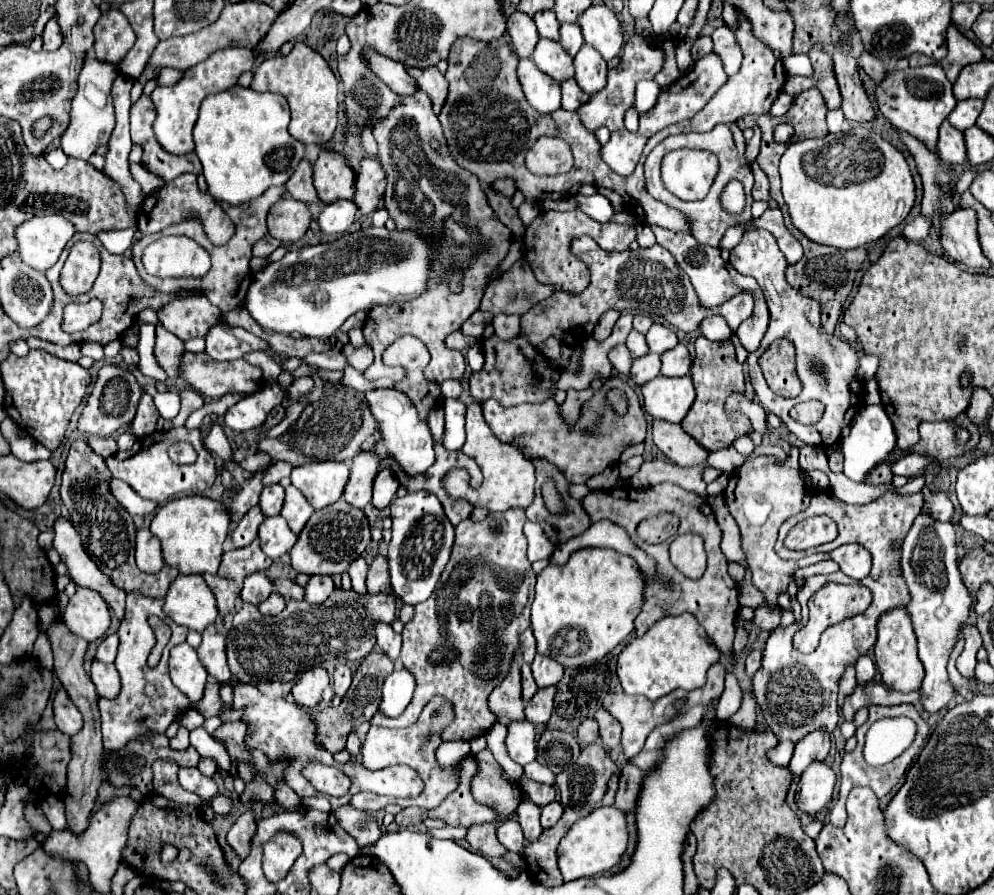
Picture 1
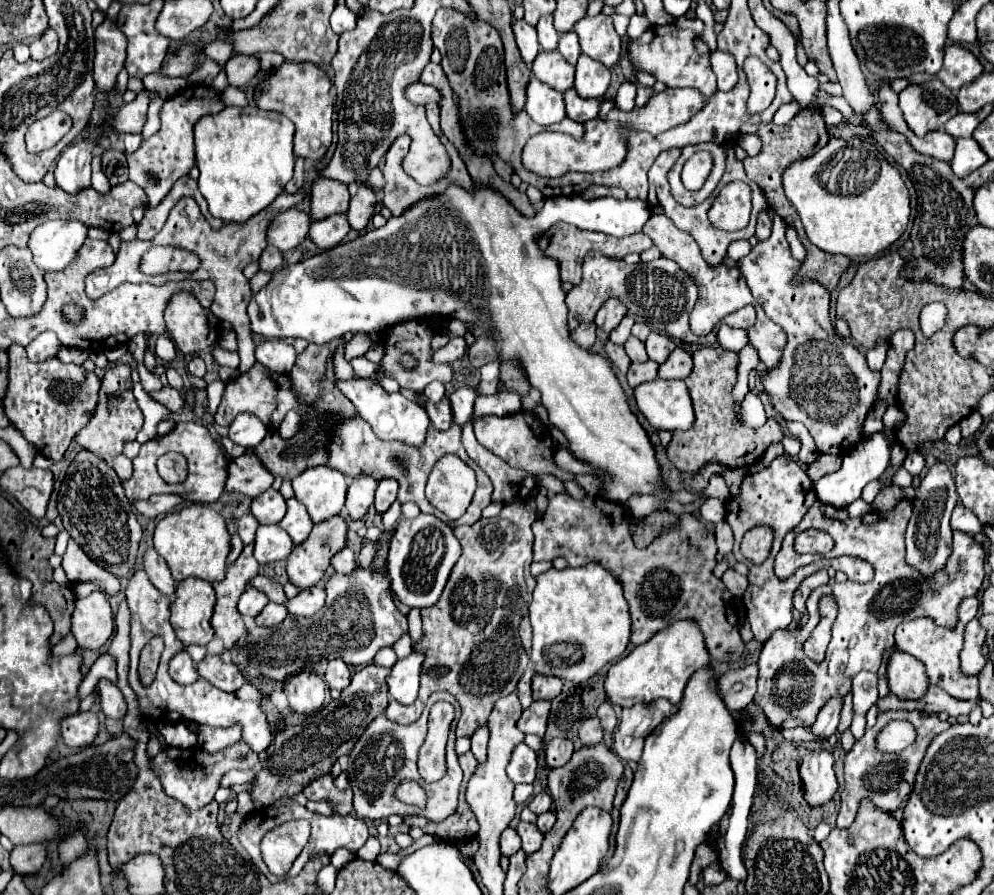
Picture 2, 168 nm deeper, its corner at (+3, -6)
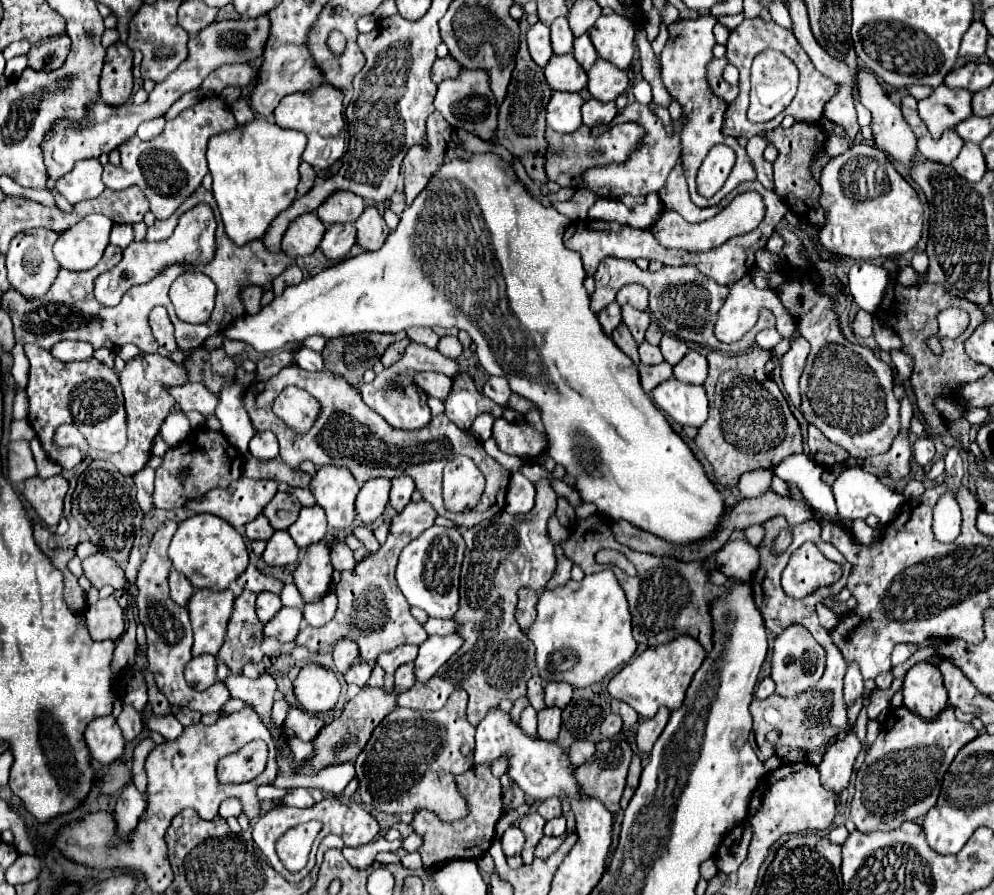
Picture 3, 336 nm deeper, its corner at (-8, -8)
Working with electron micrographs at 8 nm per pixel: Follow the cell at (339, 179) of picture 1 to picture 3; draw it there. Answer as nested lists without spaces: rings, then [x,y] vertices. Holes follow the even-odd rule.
[[[338,190],[324,200],[316,214],[324,224],[336,224],[336,222],[354,222],[364,210],[364,200],[356,196],[354,192]]]

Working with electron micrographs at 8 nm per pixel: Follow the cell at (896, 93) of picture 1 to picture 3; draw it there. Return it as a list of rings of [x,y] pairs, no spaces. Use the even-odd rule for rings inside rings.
[[[942,84],[928,98],[918,100],[918,114],[930,134],[938,140],[944,130],[954,128],[958,122],[972,116],[970,98],[972,94],[968,90],[952,90]]]

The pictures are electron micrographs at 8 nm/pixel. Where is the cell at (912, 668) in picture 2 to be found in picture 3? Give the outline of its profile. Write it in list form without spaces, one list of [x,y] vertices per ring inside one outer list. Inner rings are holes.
[[[918,662],[906,672],[902,694],[904,706],[926,720],[936,718],[948,706],[942,674],[938,666],[930,662]]]

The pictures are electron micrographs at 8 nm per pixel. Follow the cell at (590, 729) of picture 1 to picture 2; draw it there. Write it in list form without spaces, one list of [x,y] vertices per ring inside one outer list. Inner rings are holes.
[[[599,718],[585,720],[579,728],[579,738],[581,738],[581,744],[585,744],[585,746],[599,744],[603,740],[603,728],[601,728]]]

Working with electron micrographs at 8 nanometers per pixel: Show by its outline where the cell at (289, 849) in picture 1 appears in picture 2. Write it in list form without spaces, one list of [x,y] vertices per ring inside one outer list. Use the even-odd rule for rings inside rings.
[[[291,820],[269,830],[261,840],[261,854],[271,874],[285,878],[309,840],[309,822]]]

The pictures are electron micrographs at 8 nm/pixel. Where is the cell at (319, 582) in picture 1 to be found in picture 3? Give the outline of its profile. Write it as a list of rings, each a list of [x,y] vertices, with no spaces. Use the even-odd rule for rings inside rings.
[[[328,592],[318,602],[310,602],[304,606],[304,622],[310,626],[324,626],[326,622],[332,620],[332,616],[336,614],[336,608],[338,608],[336,594]]]

